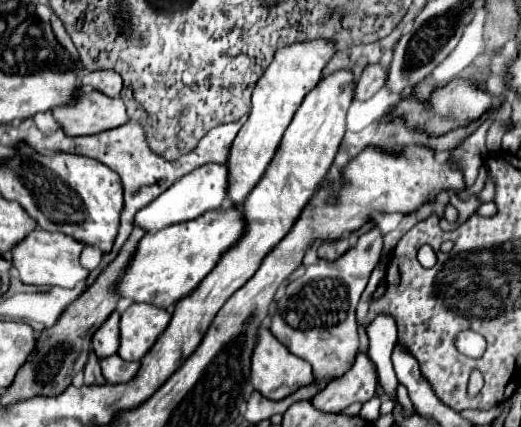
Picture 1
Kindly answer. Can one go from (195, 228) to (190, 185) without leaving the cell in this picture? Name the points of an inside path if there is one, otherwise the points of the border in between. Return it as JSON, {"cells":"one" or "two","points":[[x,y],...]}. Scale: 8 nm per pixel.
{"cells":"two","points":[[146,232],[155,233],[170,225],[177,225],[181,222],[185,223],[208,211],[217,210]]}

